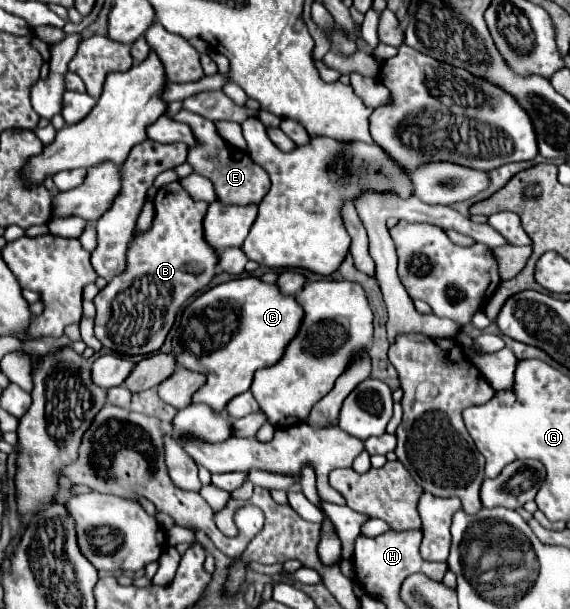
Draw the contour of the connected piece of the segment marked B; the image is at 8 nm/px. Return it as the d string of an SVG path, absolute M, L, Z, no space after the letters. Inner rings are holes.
M179 181L167 183L157 191L155 219L151 229L133 231L133 241L129 243L127 251L127 269L111 279L107 287L103 287L93 299L97 307L95 337L103 343L103 347L111 349L117 355L149 355L159 351L183 303L193 293L205 289L211 283L211 279L215 277L215 267L219 263L219 253L205 241L203 235L203 217L207 213L207 207L209 203L191 199L191 195L181 187Z

